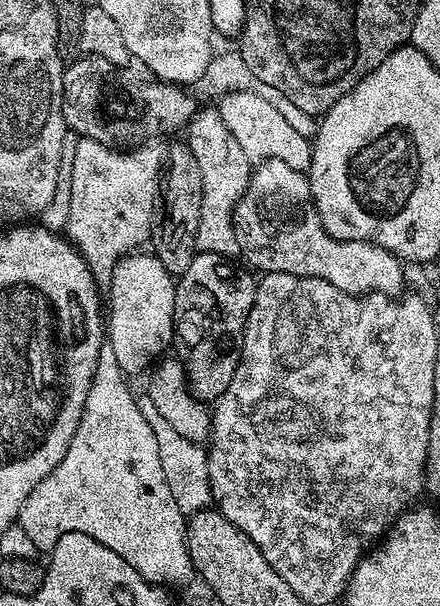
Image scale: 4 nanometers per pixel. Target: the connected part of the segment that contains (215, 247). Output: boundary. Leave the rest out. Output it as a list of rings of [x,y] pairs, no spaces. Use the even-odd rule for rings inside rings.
[[[199,108],[189,123],[188,132],[190,134],[184,137],[184,141],[189,145],[192,155],[196,155],[204,191],[204,199],[200,203],[200,231],[196,235],[198,249],[203,253],[219,253],[221,257],[237,258],[240,250],[234,230],[234,208],[240,203],[250,182],[252,159],[244,147],[236,143],[236,135],[228,131],[228,123],[224,123],[217,108]]]

